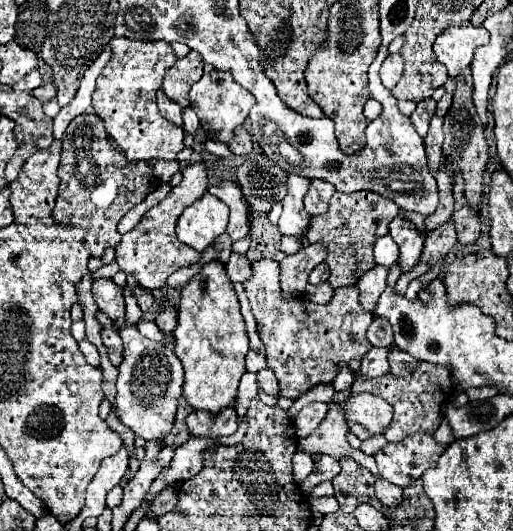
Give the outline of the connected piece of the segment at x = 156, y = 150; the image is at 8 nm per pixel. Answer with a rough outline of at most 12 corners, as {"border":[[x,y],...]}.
{"border":[[112,38],[94,112],[128,160],[176,160],[156,90],[166,42]]}

